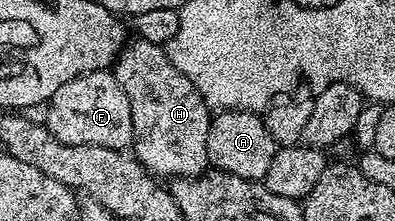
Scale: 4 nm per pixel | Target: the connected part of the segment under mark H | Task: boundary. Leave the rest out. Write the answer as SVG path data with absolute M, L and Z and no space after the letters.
M131 41L116 59L112 73L132 104L132 153L143 168L162 180L197 178L207 173L208 128L212 111L196 92L192 80L172 64L165 49L154 42Z

